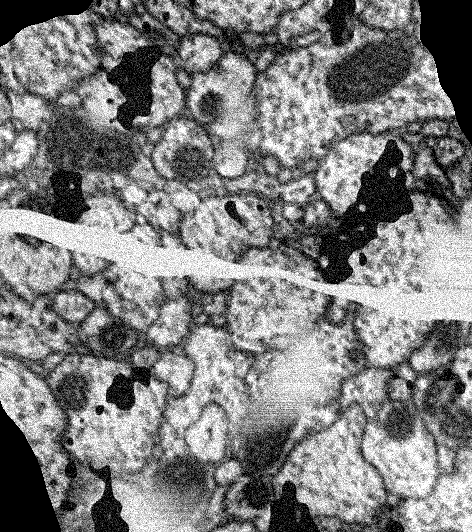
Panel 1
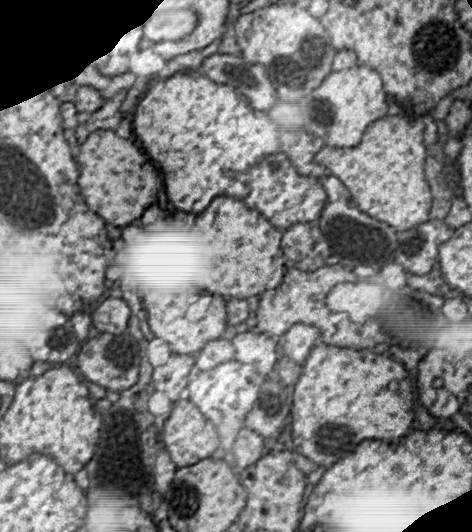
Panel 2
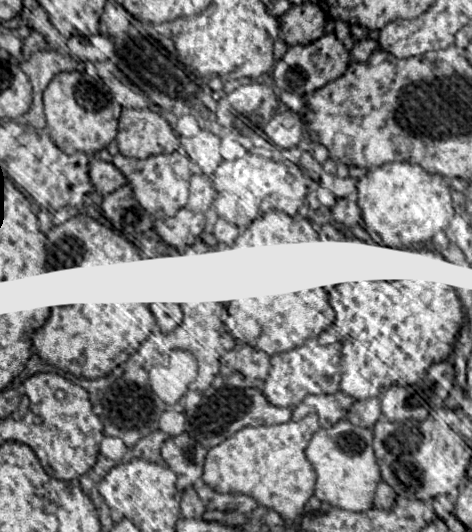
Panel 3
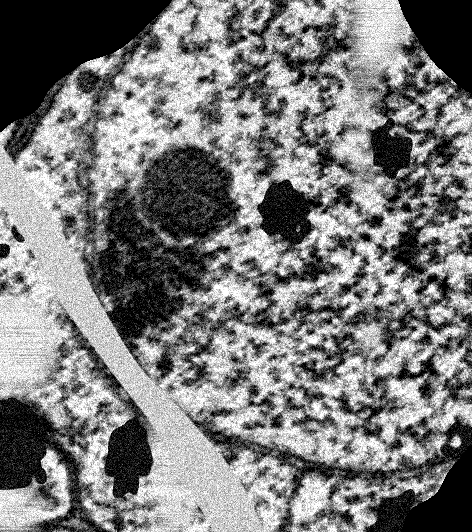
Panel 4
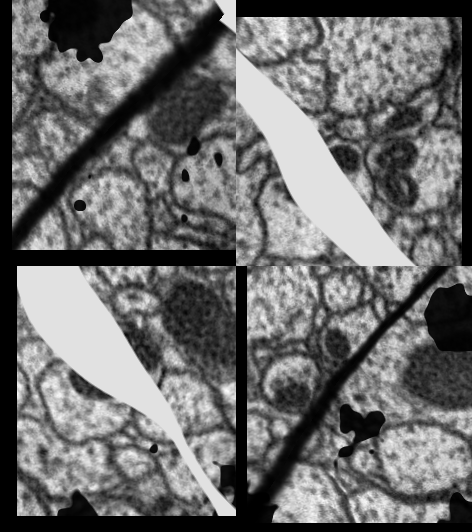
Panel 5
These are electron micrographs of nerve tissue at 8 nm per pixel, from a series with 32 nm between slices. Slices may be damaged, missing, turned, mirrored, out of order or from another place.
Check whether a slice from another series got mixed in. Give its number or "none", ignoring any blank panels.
4

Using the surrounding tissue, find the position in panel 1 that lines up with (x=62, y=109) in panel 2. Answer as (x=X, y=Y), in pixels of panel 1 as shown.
(x=441, y=123)

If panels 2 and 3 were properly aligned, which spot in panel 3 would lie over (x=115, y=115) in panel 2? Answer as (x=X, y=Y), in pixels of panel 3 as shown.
(x=456, y=241)

